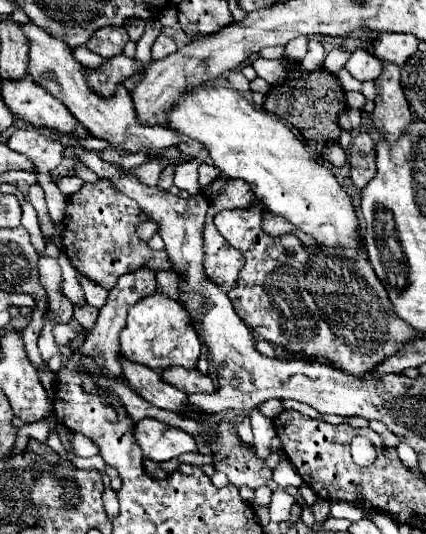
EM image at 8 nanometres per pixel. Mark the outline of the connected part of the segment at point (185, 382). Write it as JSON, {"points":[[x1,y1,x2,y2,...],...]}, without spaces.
{"points":[[166,368,162,370,162,380,176,386,178,390,192,394,192,392,214,392,214,382,210,376,200,374,196,368]]}

